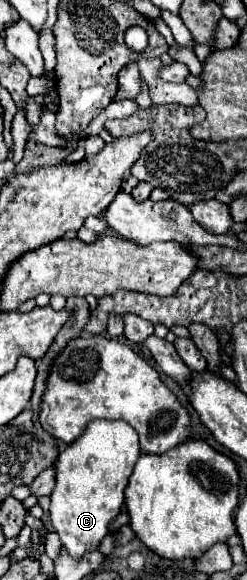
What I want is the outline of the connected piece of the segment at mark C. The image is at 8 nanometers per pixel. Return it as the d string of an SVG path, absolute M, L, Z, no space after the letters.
M95 419L87 425L87 431L67 445L57 461L57 485L51 493L49 519L65 551L73 559L83 559L85 553L97 551L103 537L109 533L109 525L121 513L125 505L125 487L129 475L139 459L137 431L125 421Z

